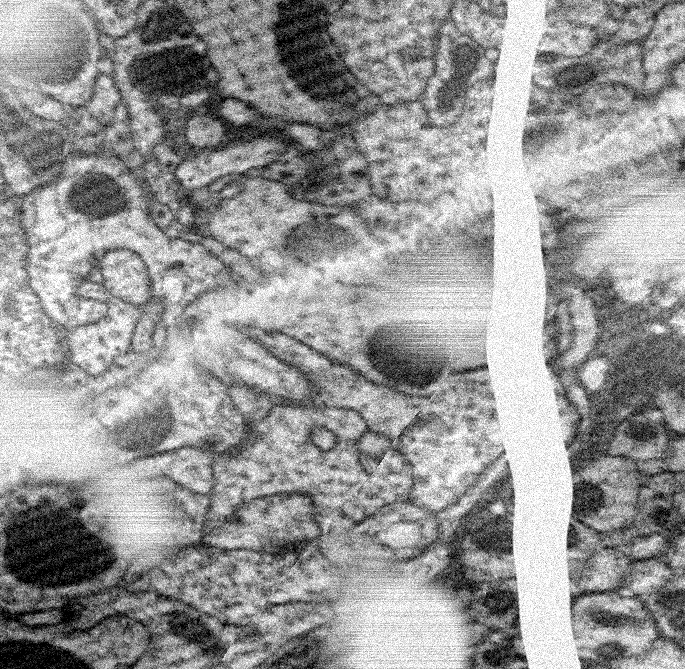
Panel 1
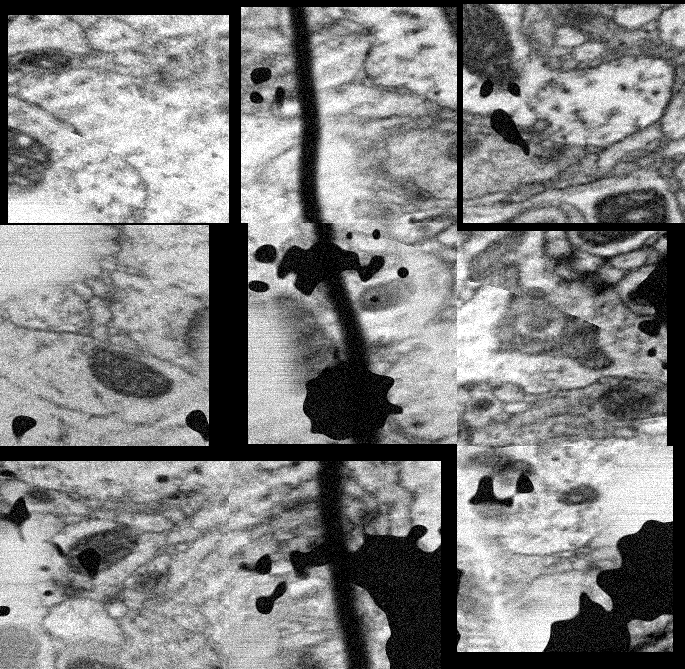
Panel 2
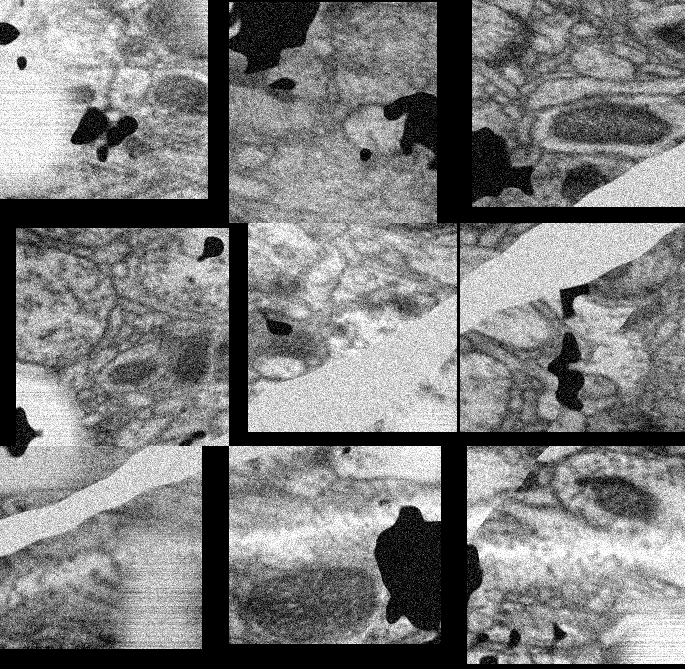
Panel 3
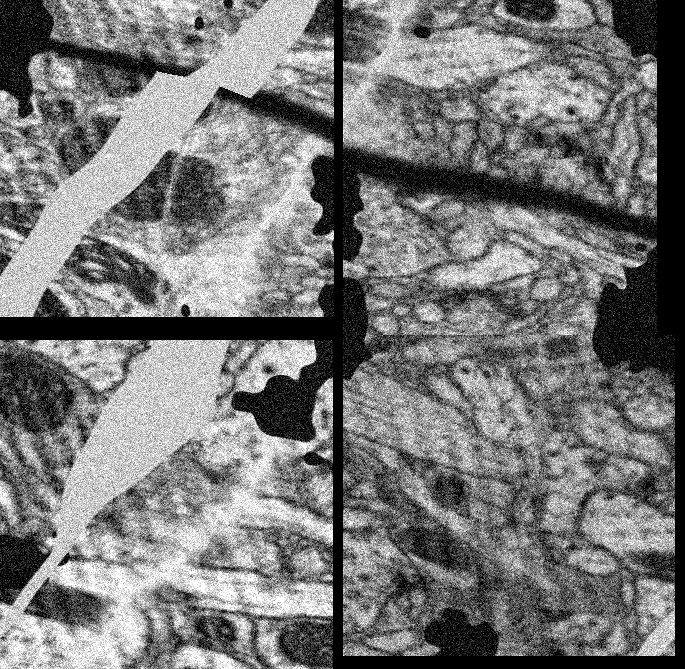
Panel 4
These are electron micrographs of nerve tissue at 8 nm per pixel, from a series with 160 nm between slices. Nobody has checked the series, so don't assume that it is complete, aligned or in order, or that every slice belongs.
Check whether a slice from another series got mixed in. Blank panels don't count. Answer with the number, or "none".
1

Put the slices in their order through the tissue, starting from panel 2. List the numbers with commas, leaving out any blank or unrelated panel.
2, 3, 4

